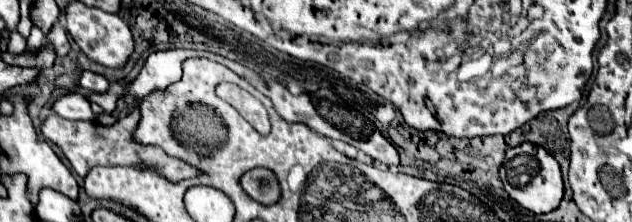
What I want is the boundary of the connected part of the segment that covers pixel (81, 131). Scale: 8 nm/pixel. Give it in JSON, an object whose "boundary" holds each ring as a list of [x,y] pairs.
{"boundary":[[[133,107],[131,113],[119,117],[119,121],[111,127],[99,125],[99,123],[83,123],[83,121],[69,121],[63,119],[59,115],[51,115],[47,117],[47,121],[43,123],[41,131],[45,135],[45,139],[53,141],[59,149],[63,149],[65,157],[71,161],[73,169],[77,171],[79,177],[87,177],[91,167],[97,165],[143,165],[143,167],[155,167],[159,171],[163,171],[163,175],[167,175],[167,179],[171,181],[181,181],[181,179],[195,179],[201,175],[201,171],[189,163],[183,163],[181,159],[169,157],[165,151],[161,151],[161,147],[157,145],[141,145],[135,141],[133,131],[139,123],[141,115],[139,115],[139,107]]]}

